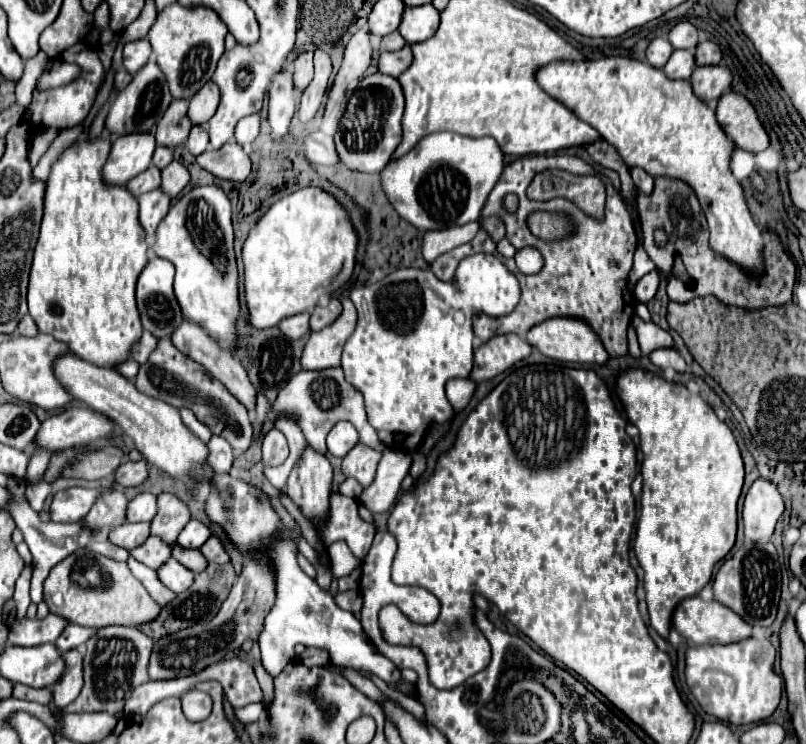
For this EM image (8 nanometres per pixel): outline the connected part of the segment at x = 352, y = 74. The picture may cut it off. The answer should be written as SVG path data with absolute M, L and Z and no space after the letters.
M364 27L360 29L346 45L342 67L334 79L334 85L330 89L330 97L326 103L326 113L334 107L338 97L342 95L344 87L348 87L350 81L360 79L372 61L372 43L370 43L370 31Z

